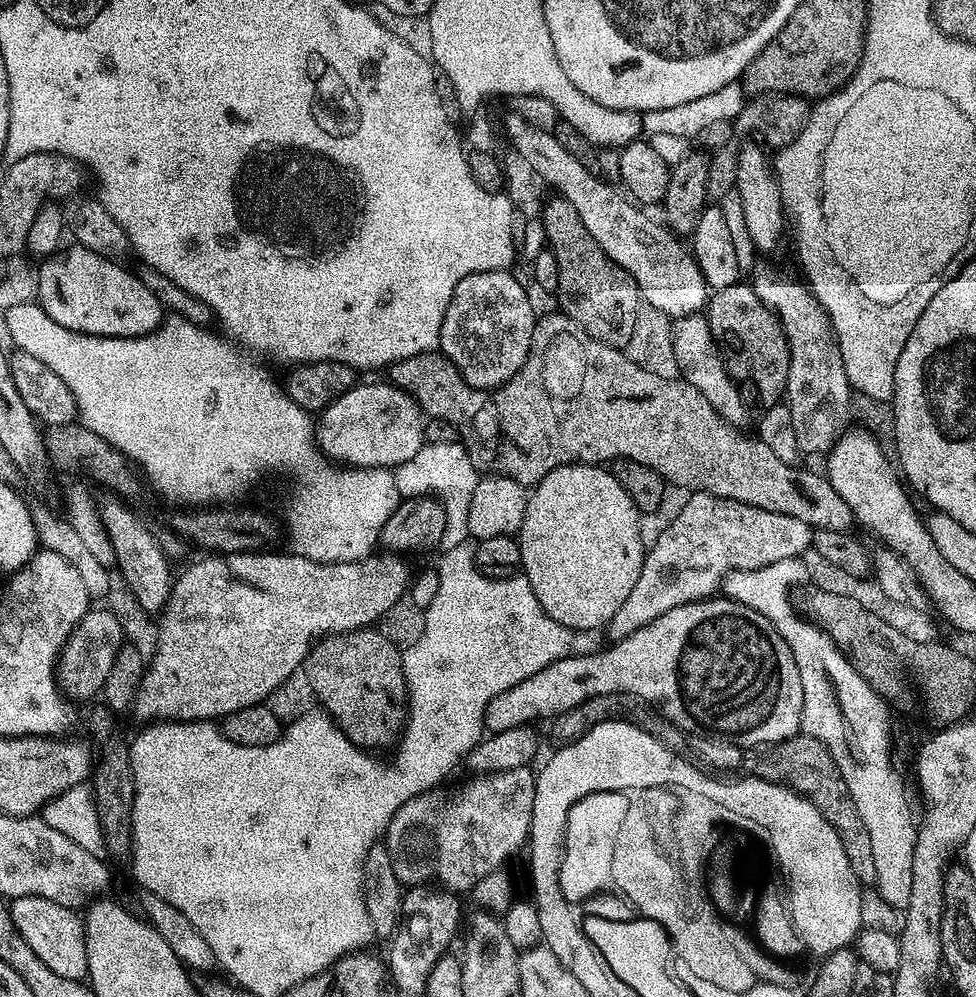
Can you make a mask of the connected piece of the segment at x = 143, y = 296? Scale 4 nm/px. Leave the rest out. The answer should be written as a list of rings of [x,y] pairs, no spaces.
[[[79,246],[57,250],[39,265],[38,303],[40,307],[66,330],[81,332],[87,336],[110,336],[114,338],[132,338],[150,334],[154,326],[165,319],[166,309],[160,304],[154,293],[135,277],[127,267],[123,268],[115,259],[98,254],[89,248]]]

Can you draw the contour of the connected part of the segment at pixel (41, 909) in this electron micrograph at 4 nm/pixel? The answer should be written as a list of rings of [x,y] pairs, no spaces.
[[[37,896],[15,897],[10,907],[18,934],[26,938],[26,946],[30,946],[30,950],[34,950],[34,954],[38,954],[38,958],[42,958],[42,962],[54,970],[54,974],[79,981],[87,977],[88,951],[84,941],[84,921],[73,909]]]

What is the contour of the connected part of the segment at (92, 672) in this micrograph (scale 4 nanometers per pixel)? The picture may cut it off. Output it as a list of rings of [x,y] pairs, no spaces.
[[[93,607],[78,622],[78,626],[68,635],[64,649],[56,662],[56,683],[69,701],[88,700],[99,697],[104,690],[107,674],[114,664],[115,656],[126,637],[118,618],[107,607]]]

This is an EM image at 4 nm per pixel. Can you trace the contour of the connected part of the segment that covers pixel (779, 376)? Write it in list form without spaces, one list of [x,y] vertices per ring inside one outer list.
[[[747,282],[715,289],[706,305],[706,315],[708,324],[732,324],[728,332],[736,332],[736,336],[744,336],[744,340],[748,340],[748,344],[740,344],[740,348],[744,348],[744,356],[748,356],[748,380],[760,380],[758,390],[764,388],[764,392],[768,392],[768,405],[772,404],[776,388],[780,388],[780,384],[788,384],[784,380],[784,372],[790,374],[790,346],[779,316],[764,303],[759,291]]]

